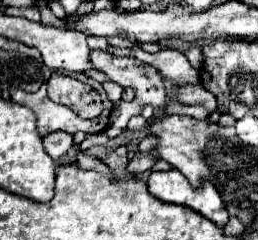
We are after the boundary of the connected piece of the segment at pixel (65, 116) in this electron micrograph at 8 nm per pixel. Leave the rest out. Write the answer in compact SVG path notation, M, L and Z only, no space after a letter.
M37 91L27 97L27 107L37 115L37 131L41 137L47 137L49 133L55 131L67 131L67 133L101 133L107 129L107 119L111 113L113 103L103 95L105 103L105 113L101 113L97 119L81 119L77 113L73 113L67 107L61 107L53 103L47 97L47 91Z

